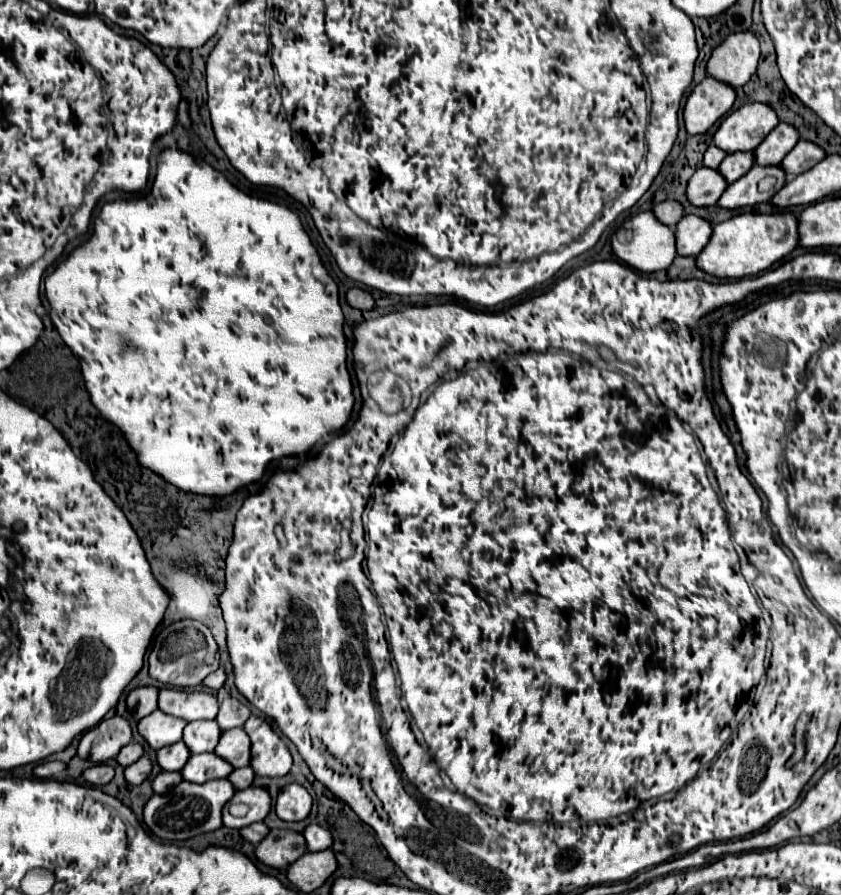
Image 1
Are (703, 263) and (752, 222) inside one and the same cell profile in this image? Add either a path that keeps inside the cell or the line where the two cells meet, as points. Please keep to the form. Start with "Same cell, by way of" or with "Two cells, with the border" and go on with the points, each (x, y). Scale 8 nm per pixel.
Same cell, by way of (738, 251)

